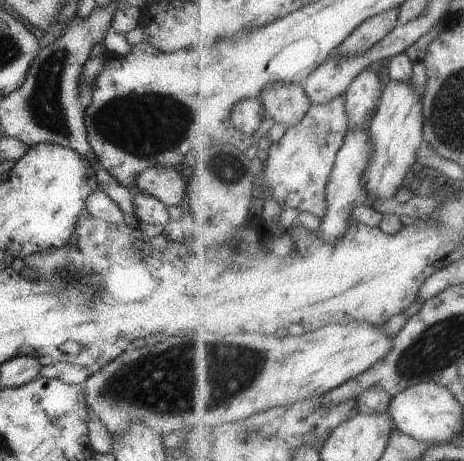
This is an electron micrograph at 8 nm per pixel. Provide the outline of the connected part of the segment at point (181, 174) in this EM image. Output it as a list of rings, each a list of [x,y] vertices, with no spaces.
[[[155,165],[141,171],[135,179],[139,192],[159,199],[165,206],[185,204],[187,174],[183,170]]]

